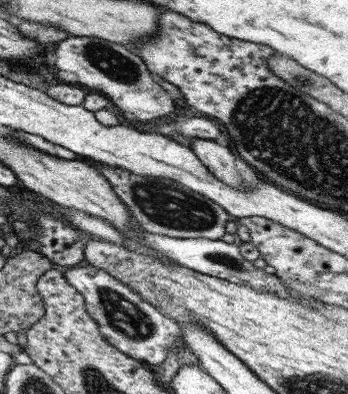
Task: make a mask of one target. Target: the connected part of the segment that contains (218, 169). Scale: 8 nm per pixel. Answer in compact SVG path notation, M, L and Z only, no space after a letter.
M192 138L192 140L192 150L218 180L222 180L224 184L236 190L246 188L244 179L236 171L234 151L229 146L220 145L215 140L206 140L206 138Z

